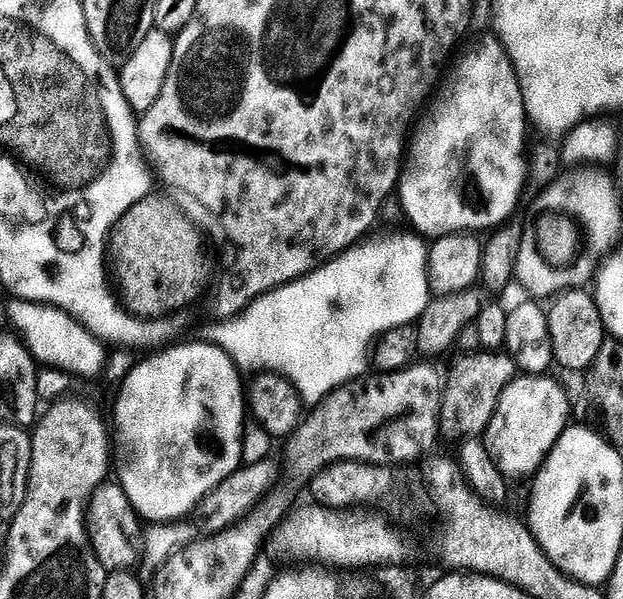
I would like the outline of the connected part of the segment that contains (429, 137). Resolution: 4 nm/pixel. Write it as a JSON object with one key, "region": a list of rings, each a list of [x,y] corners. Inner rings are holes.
{"region":[[[489,34],[483,40],[478,40],[458,60],[458,65],[446,76],[446,81],[438,88],[438,93],[429,101],[428,107],[421,113],[422,125],[413,129],[408,140],[408,151],[404,156],[402,174],[396,189],[397,199],[402,199],[402,208],[406,211],[408,219],[414,223],[413,231],[426,238],[451,236],[453,232],[465,232],[467,234],[481,233],[481,228],[494,230],[504,224],[510,217],[510,211],[518,204],[518,195],[524,190],[524,181],[527,179],[527,157],[522,157],[522,151],[526,148],[526,128],[528,129],[528,117],[526,115],[526,103],[522,97],[522,87],[514,73],[514,63],[508,58],[508,54],[502,48],[497,35]]]}

